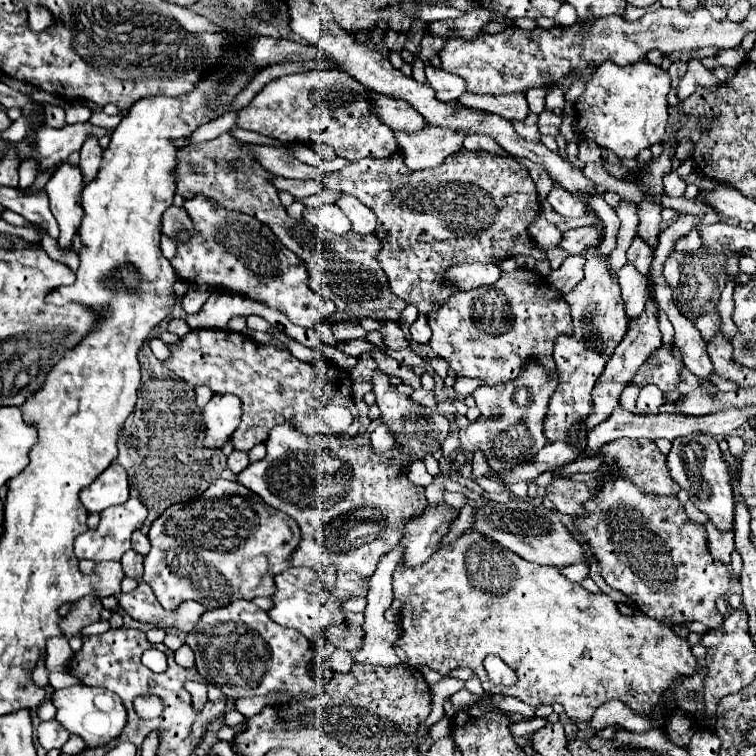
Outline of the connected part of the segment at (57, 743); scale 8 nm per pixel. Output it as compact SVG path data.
M55 719L45 721L37 727L37 741L45 751L61 749L67 739L69 739L69 733Z

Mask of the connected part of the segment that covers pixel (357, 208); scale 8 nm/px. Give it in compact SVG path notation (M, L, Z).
M339 195L335 205L339 209L343 209L343 213L349 217L349 221L353 223L353 231L355 233L373 233L375 225L377 225L377 217L375 213L365 207L361 201L357 201L355 197L351 195Z

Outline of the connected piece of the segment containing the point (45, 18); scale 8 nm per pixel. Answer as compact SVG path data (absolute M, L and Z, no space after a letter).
M31 7L31 13L29 13L29 27L33 31L43 31L47 29L49 25L53 25L53 17L47 9L43 7Z

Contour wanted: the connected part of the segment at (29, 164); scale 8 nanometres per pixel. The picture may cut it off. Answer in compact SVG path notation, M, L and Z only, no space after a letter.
M21 161L19 167L19 185L29 187L37 175L37 161Z

